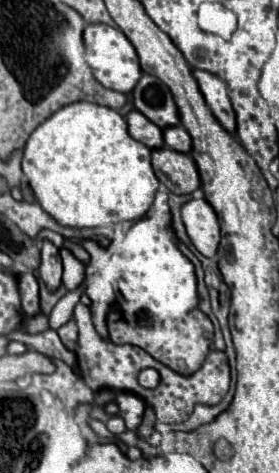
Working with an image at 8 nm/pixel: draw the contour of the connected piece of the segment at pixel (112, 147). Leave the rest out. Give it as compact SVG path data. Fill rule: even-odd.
M77 101L55 111L31 133L21 165L39 205L57 223L93 229L139 219L149 211L159 185L149 155L149 147L129 137L117 111Z

